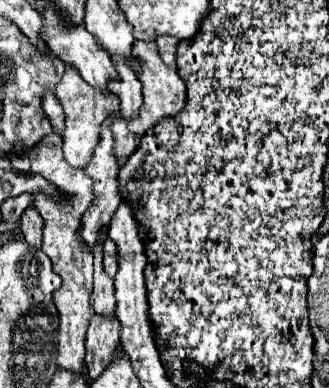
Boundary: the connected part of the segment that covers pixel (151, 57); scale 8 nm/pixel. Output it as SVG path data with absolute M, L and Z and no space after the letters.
M133 43L133 57L139 59L139 65L141 65L139 81L143 83L143 105L139 109L139 115L129 123L129 131L133 131L139 137L143 137L145 131L149 127L157 125L161 119L175 117L185 107L187 93L185 93L183 79L179 77L179 73L173 67L167 67L163 63L155 43Z

